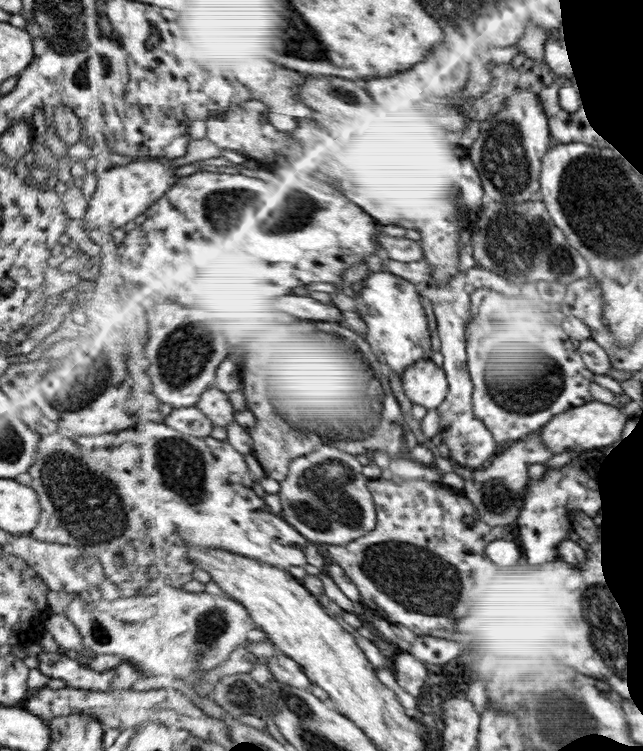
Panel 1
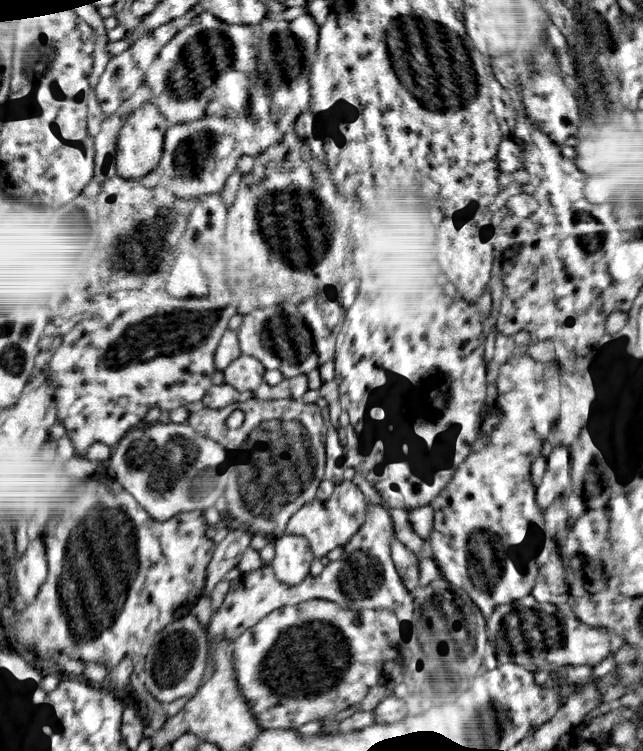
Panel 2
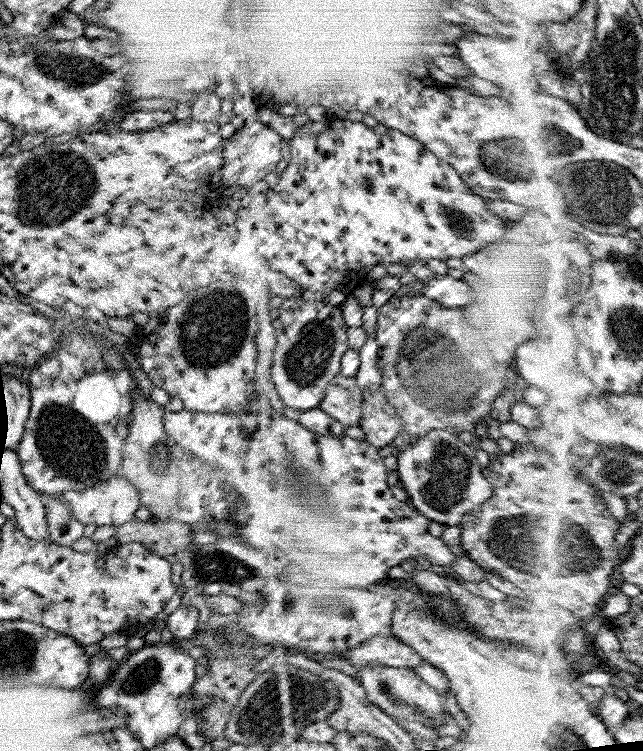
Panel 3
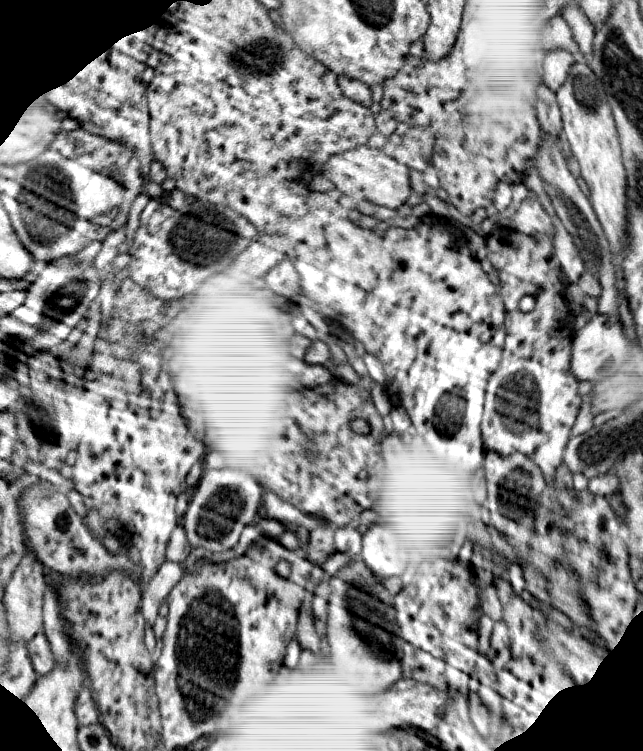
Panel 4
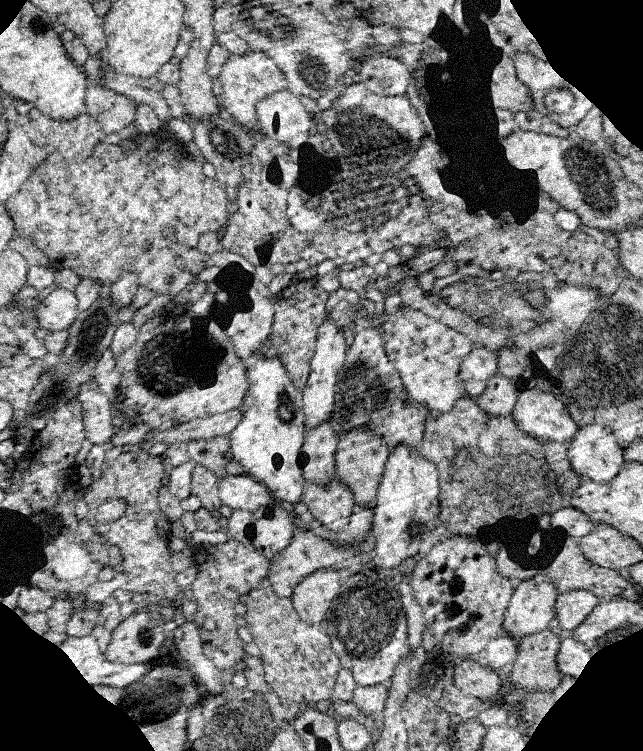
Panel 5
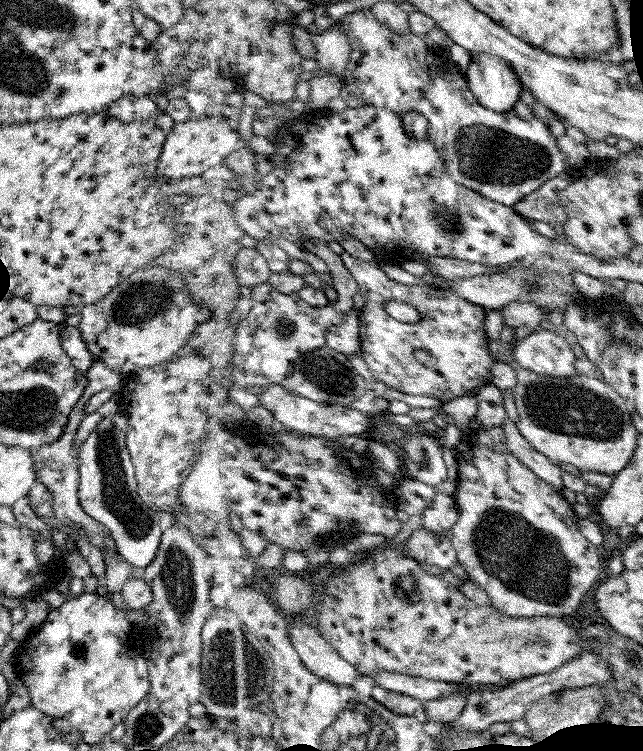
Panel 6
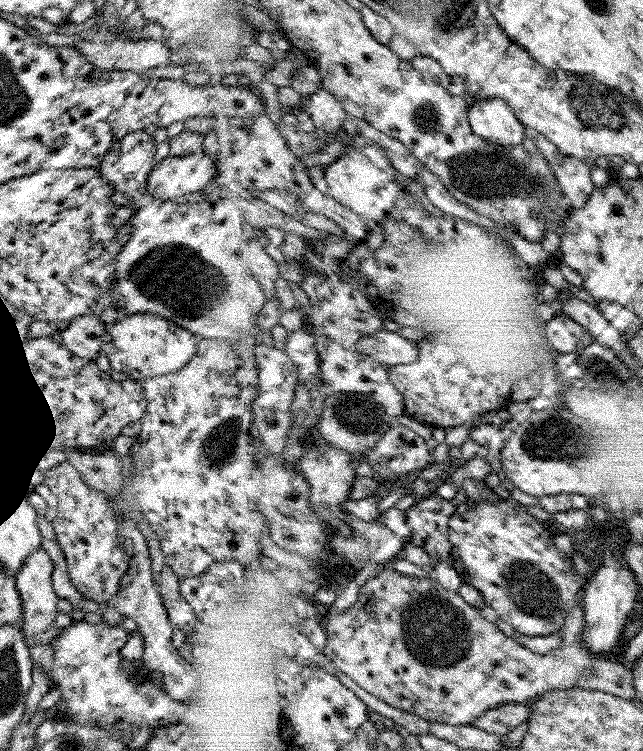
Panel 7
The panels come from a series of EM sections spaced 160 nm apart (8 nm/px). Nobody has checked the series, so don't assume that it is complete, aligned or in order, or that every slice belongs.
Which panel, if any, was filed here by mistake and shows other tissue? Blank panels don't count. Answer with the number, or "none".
5

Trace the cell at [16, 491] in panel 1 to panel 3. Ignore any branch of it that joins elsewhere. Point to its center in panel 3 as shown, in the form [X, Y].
[115, 502]

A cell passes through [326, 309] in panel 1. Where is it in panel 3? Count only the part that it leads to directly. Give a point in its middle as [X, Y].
[453, 293]

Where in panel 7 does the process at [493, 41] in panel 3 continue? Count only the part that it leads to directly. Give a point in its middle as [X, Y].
[495, 120]

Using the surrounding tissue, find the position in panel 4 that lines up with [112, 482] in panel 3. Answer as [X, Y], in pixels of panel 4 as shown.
[36, 254]

